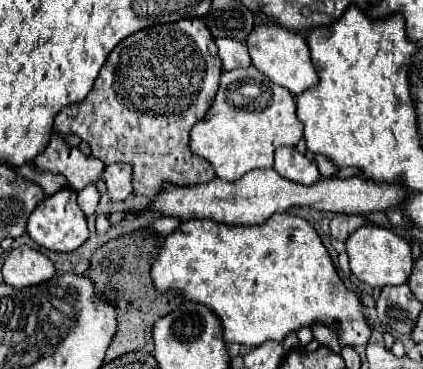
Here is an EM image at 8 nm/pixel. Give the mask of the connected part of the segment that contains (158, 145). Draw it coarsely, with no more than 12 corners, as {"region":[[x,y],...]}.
{"region":[[200,18],[122,40],[54,118],[136,196],[214,180],[188,132],[222,66]]}

